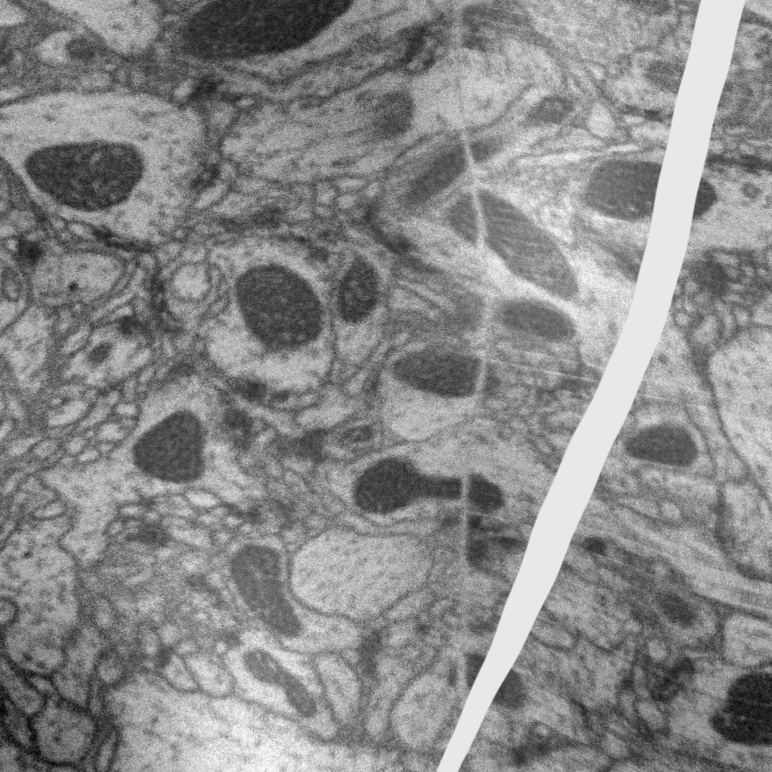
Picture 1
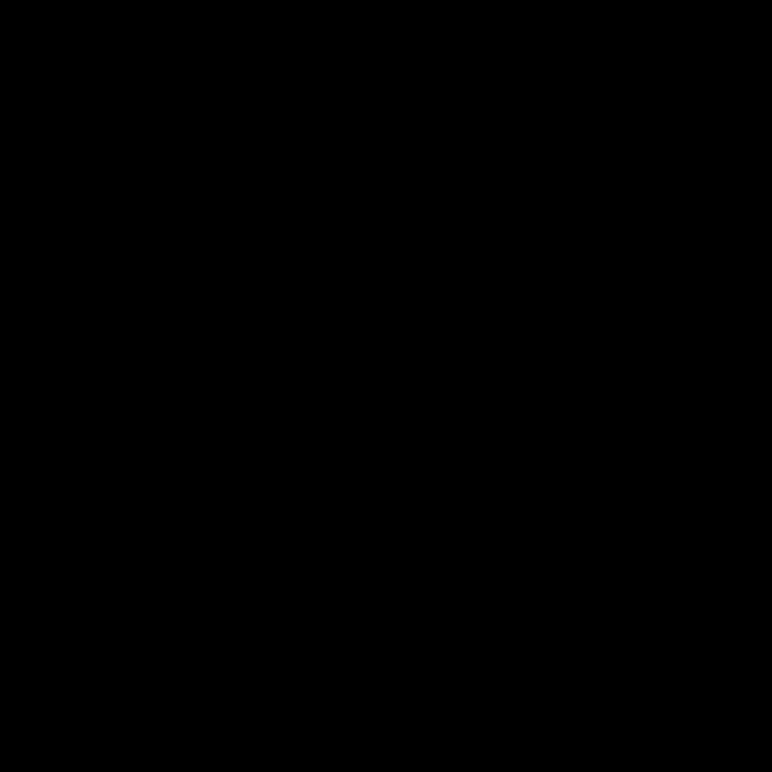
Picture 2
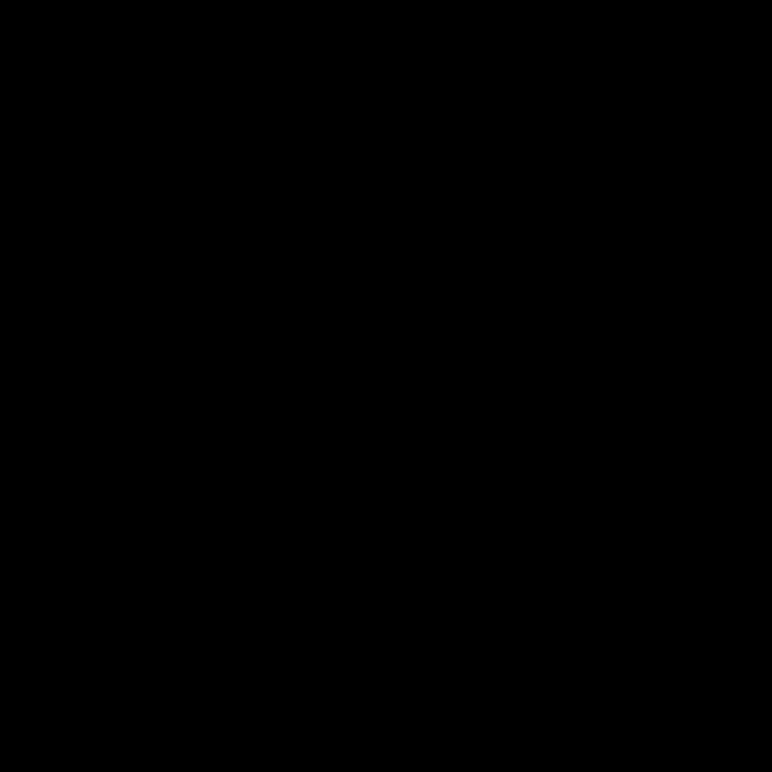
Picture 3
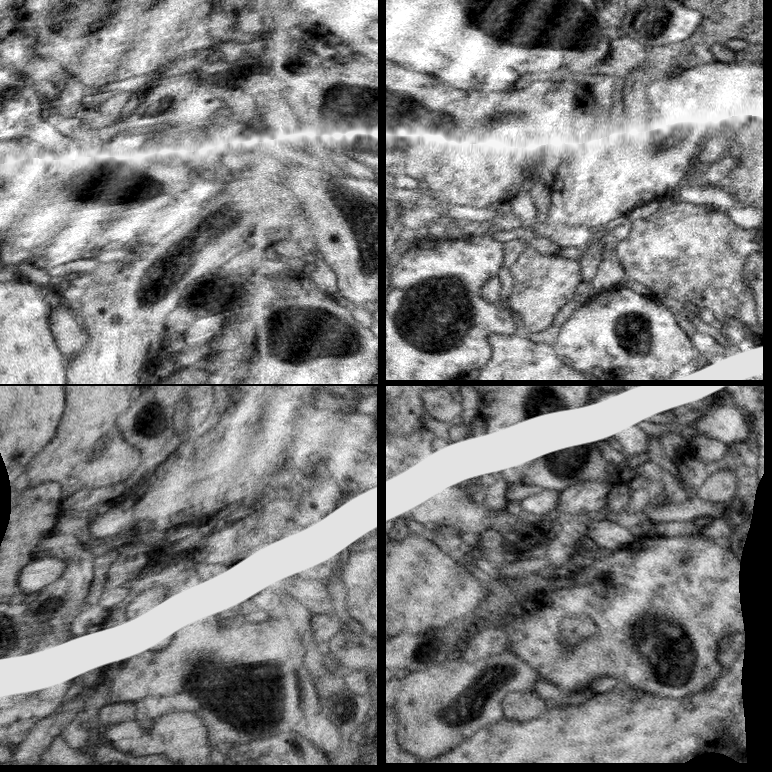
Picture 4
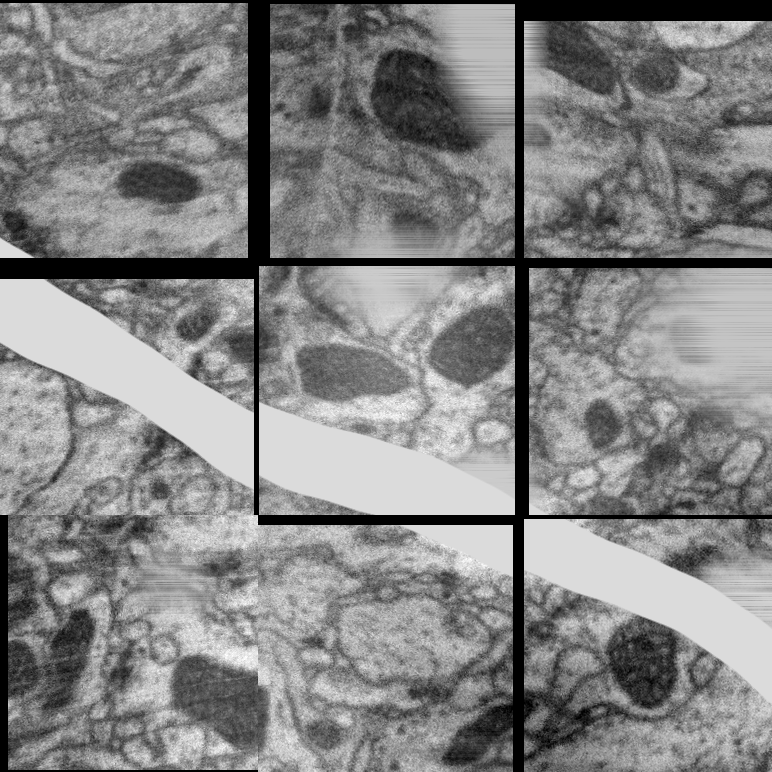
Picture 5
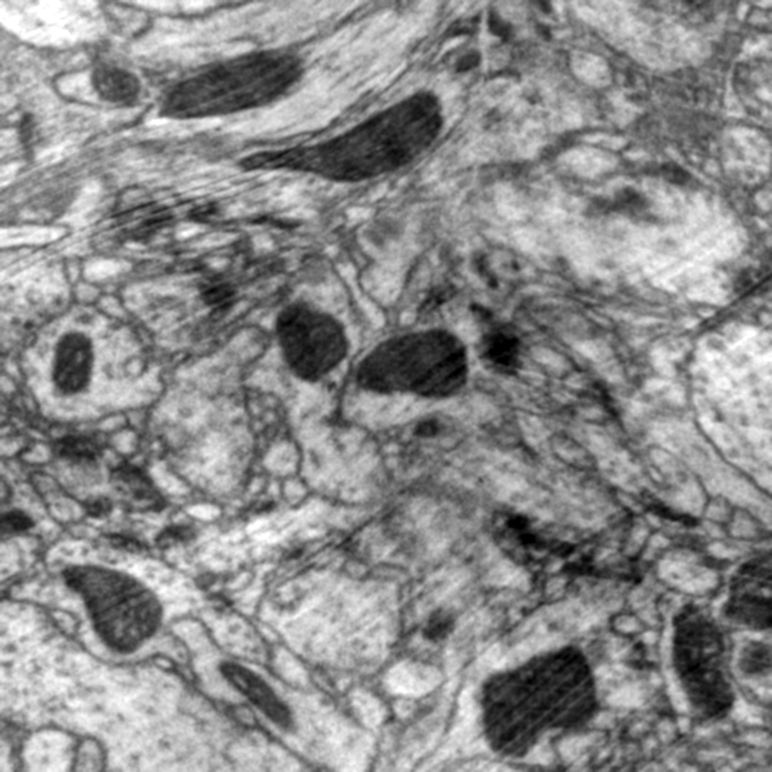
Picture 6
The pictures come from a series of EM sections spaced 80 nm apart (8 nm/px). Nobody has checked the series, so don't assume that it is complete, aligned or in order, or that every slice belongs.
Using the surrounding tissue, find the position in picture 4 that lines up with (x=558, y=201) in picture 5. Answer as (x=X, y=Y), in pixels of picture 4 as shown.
(x=518, y=176)

